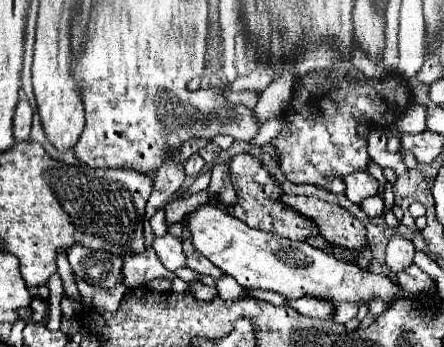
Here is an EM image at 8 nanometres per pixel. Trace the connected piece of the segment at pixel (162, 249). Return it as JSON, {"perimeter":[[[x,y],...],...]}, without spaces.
{"perimeter":[[[187,215],[184,216],[182,225],[182,238],[174,238],[174,236],[166,234],[166,236],[162,236],[162,238],[156,238],[154,244],[152,244],[152,248],[154,248],[156,254],[158,254],[158,258],[162,260],[162,264],[164,264],[168,270],[178,270],[178,268],[184,268],[184,266],[186,266],[186,256],[182,256],[182,242],[190,237]]]}

